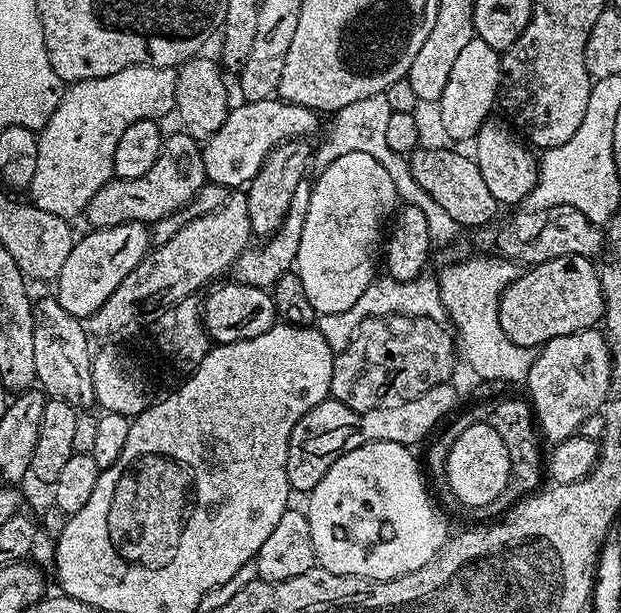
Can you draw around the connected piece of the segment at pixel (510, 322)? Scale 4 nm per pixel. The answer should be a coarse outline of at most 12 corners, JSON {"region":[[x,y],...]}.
{"region":[[556,256],[502,294],[500,328],[517,346],[597,327],[595,263]]}

